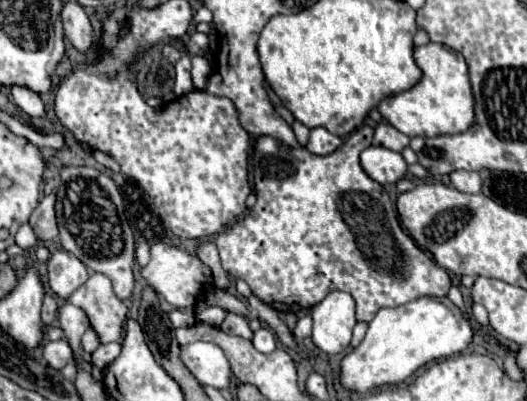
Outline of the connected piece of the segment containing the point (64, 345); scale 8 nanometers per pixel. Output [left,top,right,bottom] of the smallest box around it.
[43,341,73,369]

